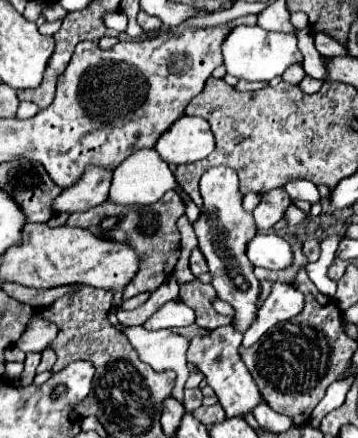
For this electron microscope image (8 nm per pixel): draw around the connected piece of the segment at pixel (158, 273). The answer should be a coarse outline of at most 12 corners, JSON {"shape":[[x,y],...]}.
{"shape":[[179,196],[149,206],[105,200],[67,226],[127,240],[141,266],[123,300],[155,292],[179,260]]}

